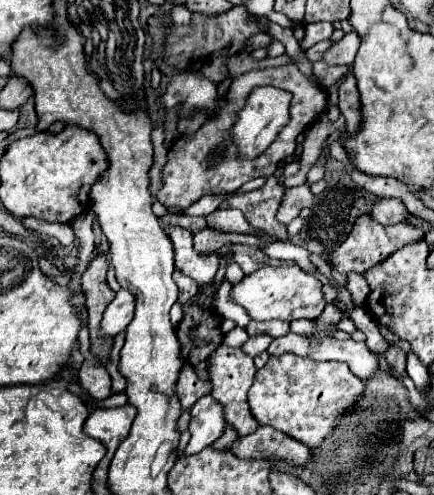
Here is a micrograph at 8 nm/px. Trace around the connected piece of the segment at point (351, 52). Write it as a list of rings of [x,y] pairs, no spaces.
[[[349,32],[339,42],[331,44],[331,48],[323,54],[323,62],[329,64],[329,66],[337,66],[337,64],[351,66],[353,60],[355,60],[357,48],[359,48],[359,34]]]

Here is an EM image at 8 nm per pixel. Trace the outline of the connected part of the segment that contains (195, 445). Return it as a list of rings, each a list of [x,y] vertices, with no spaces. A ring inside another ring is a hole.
[[[203,396],[193,408],[191,408],[191,440],[183,454],[195,454],[209,444],[213,444],[227,428],[223,406],[213,400],[211,396]]]

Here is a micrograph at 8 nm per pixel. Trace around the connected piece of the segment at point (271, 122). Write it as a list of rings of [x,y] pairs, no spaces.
[[[261,86],[251,92],[245,108],[239,112],[237,124],[231,130],[233,142],[237,144],[241,158],[255,158],[267,150],[267,146],[277,138],[279,130],[289,120],[289,102],[291,102],[291,94],[273,86]]]

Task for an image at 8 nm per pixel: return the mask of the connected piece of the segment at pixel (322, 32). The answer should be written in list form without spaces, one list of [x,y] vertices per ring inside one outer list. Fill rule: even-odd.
[[[313,22],[313,24],[305,24],[305,38],[301,42],[301,50],[311,48],[313,44],[321,42],[321,40],[329,40],[333,32],[333,26],[329,22]]]

